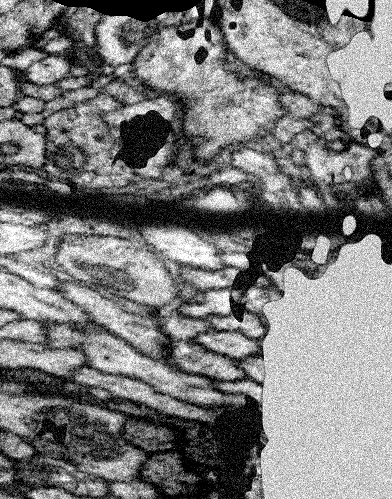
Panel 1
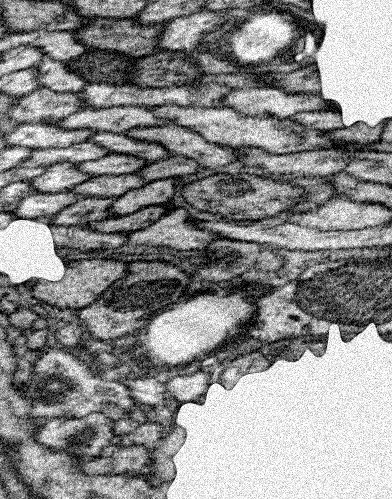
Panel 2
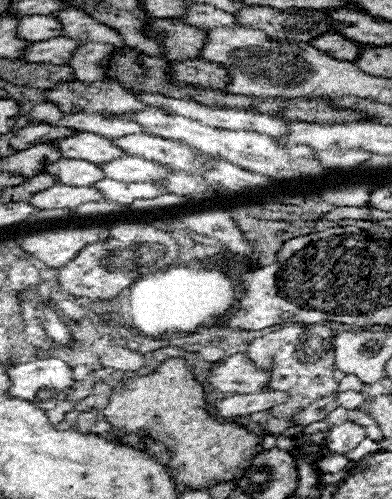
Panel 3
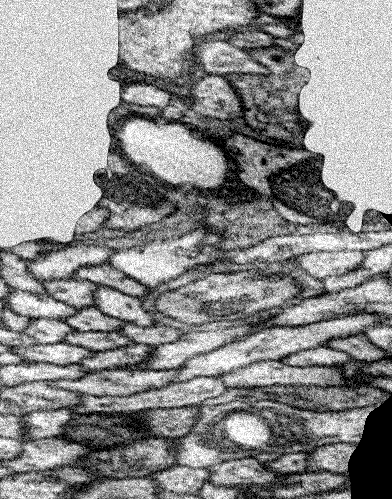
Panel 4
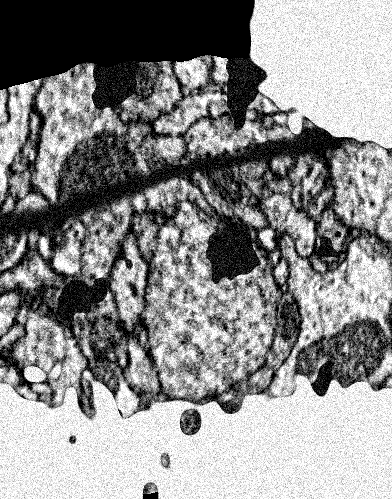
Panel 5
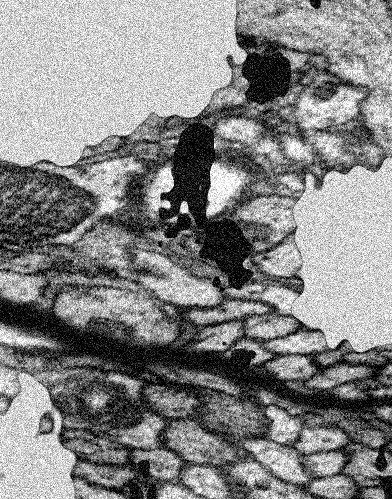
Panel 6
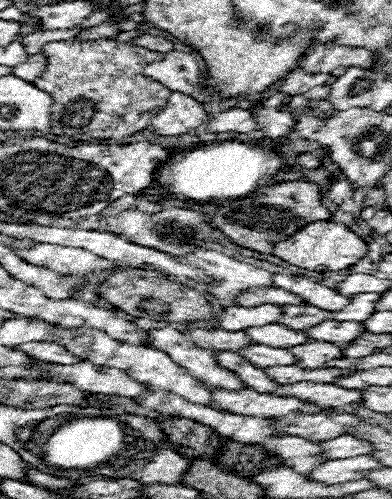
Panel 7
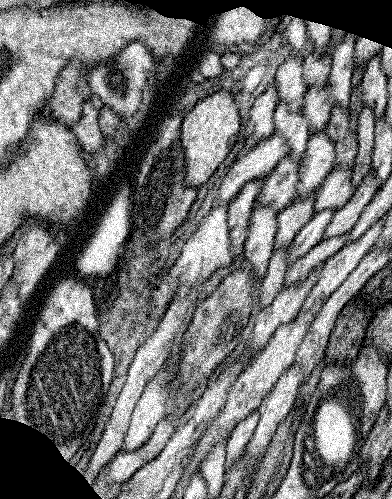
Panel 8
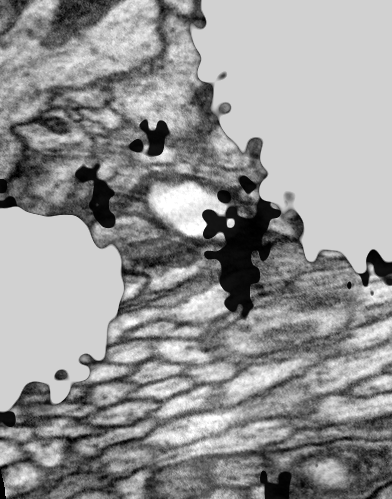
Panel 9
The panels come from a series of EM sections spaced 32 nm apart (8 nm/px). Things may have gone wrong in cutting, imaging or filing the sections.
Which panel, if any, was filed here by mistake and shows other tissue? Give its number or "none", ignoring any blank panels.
5

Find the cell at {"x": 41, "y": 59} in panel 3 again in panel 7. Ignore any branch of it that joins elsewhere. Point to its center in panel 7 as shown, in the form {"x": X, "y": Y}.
{"x": 344, "y": 446}

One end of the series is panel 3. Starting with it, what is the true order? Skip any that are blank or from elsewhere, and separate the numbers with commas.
3, 1, 6, 9, 4, 8, 2, 7

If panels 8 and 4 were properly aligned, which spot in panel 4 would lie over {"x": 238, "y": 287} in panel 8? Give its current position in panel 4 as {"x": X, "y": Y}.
{"x": 169, "y": 306}

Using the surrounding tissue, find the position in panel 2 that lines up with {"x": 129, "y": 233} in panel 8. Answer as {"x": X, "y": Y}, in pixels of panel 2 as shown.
{"x": 195, "y": 294}

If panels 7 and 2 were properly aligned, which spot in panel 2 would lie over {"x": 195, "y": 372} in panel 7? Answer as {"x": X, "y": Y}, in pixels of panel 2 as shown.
{"x": 176, "y": 132}

